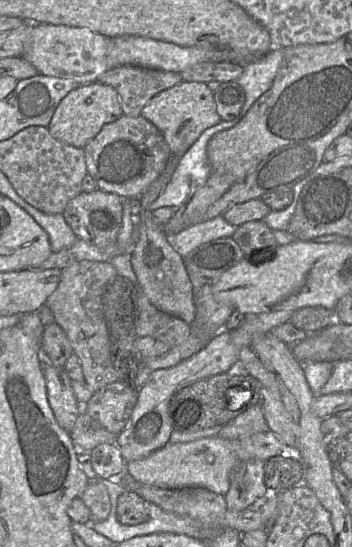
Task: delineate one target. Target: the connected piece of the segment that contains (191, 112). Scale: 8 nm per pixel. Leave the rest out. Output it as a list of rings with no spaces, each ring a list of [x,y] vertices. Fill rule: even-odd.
[[[183,81],[153,97],[142,109],[141,116],[153,123],[163,134],[170,149],[170,158],[160,176],[141,195],[143,210],[158,198],[171,180],[181,158],[208,128],[222,121],[216,110],[215,93],[207,83]]]

